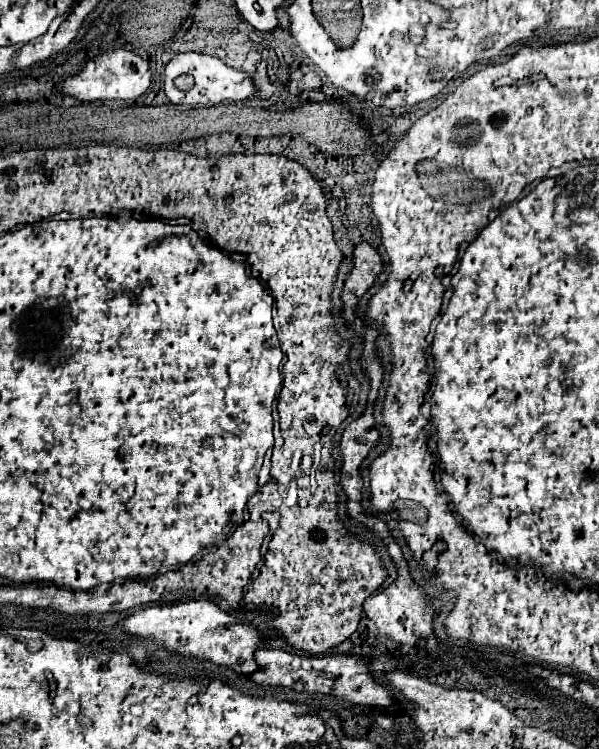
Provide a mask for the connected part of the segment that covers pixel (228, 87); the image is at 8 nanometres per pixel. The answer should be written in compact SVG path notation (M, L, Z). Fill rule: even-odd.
M181 53L175 55L165 67L165 93L173 105L183 105L183 107L219 105L219 103L237 103L237 101L253 99L257 95L257 85L253 83L249 73L227 67L219 57L205 53ZM179 75L191 75L195 79L195 85L189 91L177 89L173 79L177 79Z

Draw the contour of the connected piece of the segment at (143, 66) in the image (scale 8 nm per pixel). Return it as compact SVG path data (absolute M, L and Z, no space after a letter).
M117 49L117 51L107 51L93 61L87 63L87 67L77 75L69 77L67 81L57 85L59 91L65 95L71 95L79 101L105 101L105 99L117 99L117 101L135 101L143 93L149 91L151 87L151 69L149 63L141 57L137 57L131 51Z

